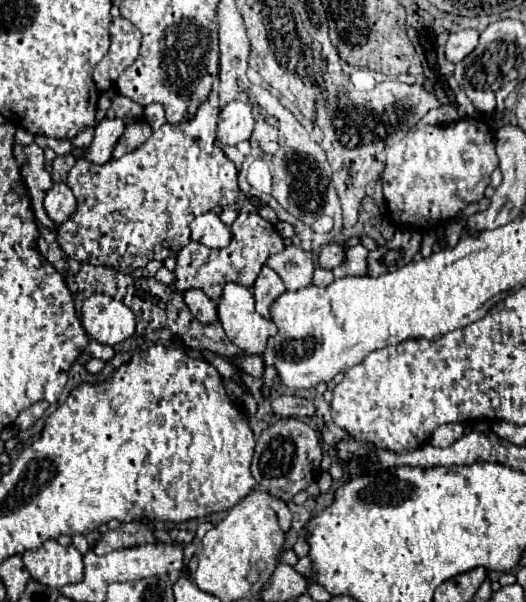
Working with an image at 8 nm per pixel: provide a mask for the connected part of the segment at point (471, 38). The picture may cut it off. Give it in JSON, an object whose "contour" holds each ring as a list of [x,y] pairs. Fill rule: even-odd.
{"contour":[[[466,29],[466,31],[450,35],[450,39],[446,43],[446,61],[454,63],[454,65],[460,63],[466,55],[470,55],[476,49],[478,37],[480,37],[480,33],[474,29]]]}

